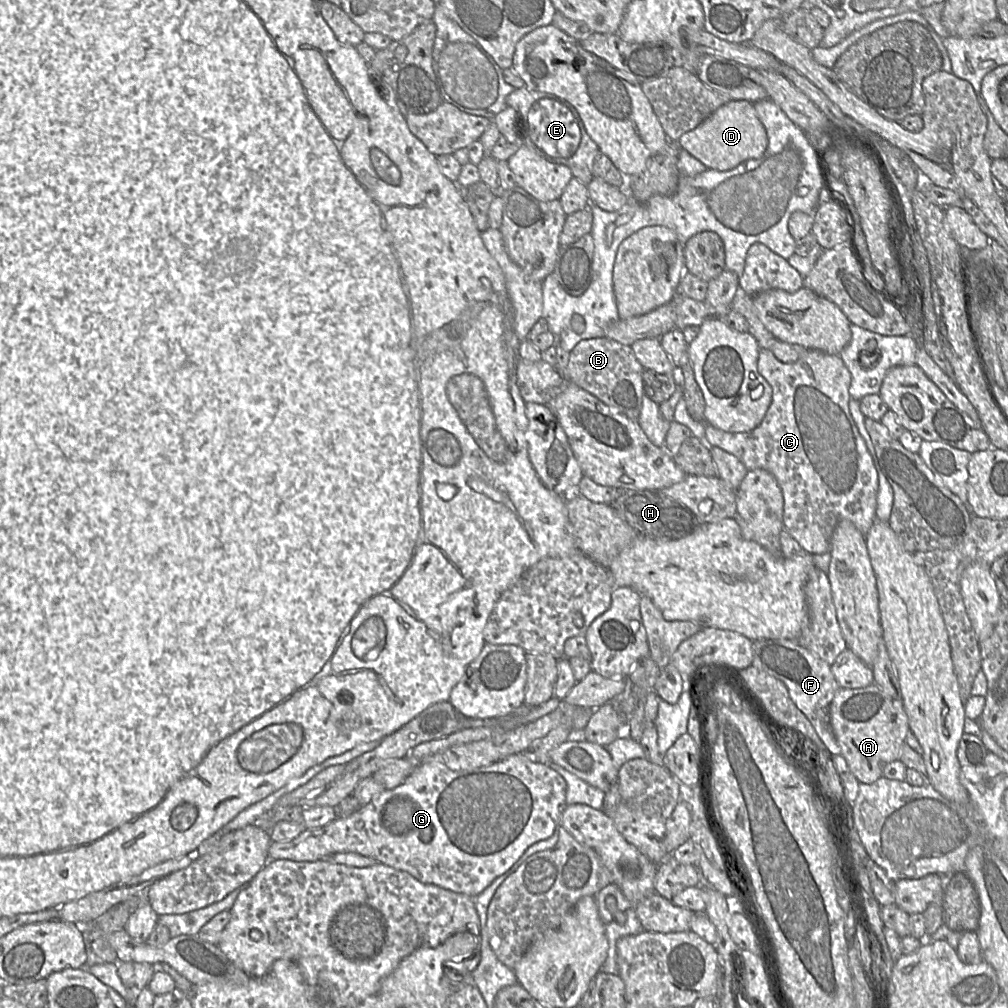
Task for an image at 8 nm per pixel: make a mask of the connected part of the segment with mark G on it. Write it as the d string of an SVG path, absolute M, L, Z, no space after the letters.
M525 754L509 755L470 771L453 771L440 762L417 763L401 785L385 789L349 816L338 816L327 825L305 830L290 841L272 842L268 856L270 860L312 862L342 852L358 853L405 871L422 883L475 898L509 870L528 847L554 834L566 805L563 777L549 764L531 760Z

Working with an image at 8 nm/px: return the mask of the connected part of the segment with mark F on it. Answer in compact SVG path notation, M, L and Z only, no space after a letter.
M791 639L753 641L752 665L784 683L791 700L807 717L824 745L832 755L840 755L841 749L833 733L830 718L830 704L840 686L832 673L831 665L803 647L797 640Z

